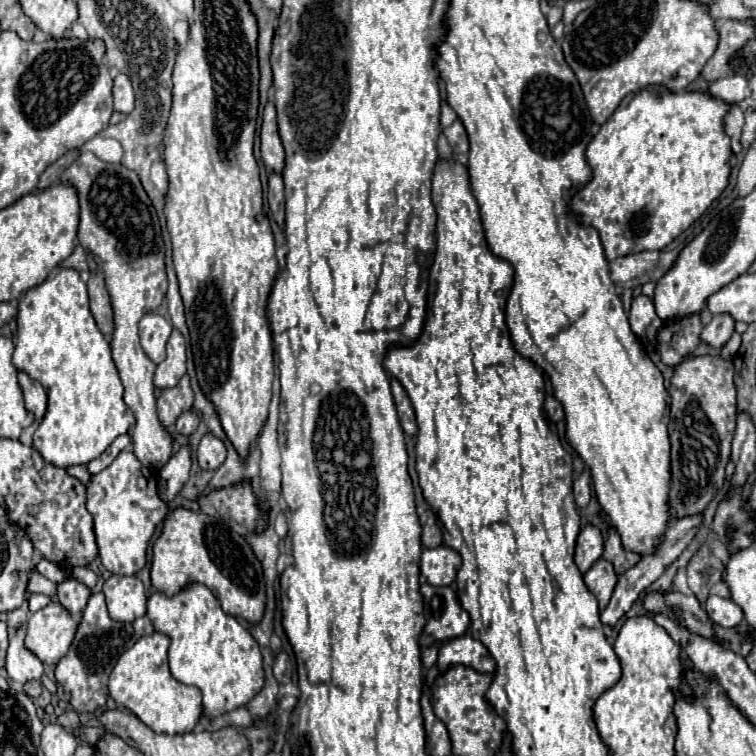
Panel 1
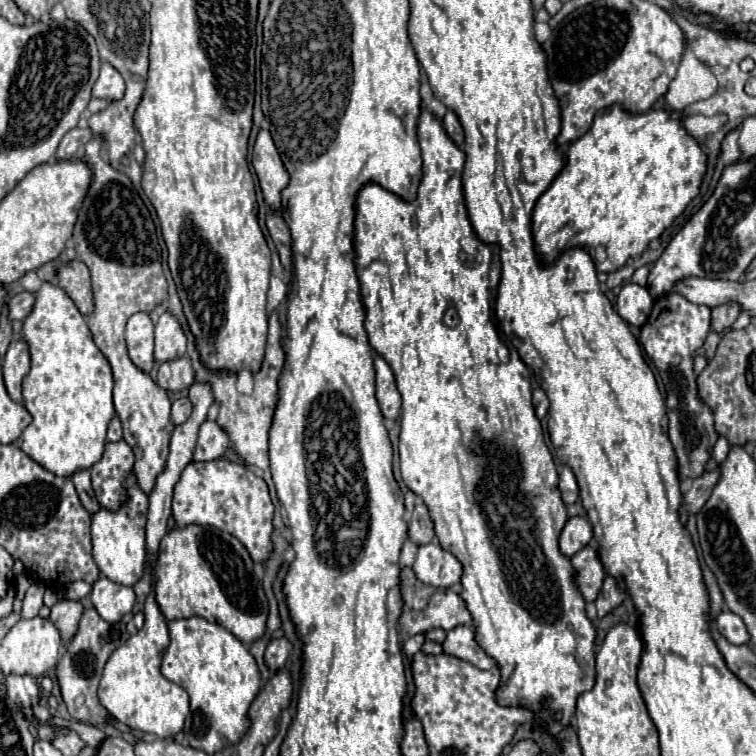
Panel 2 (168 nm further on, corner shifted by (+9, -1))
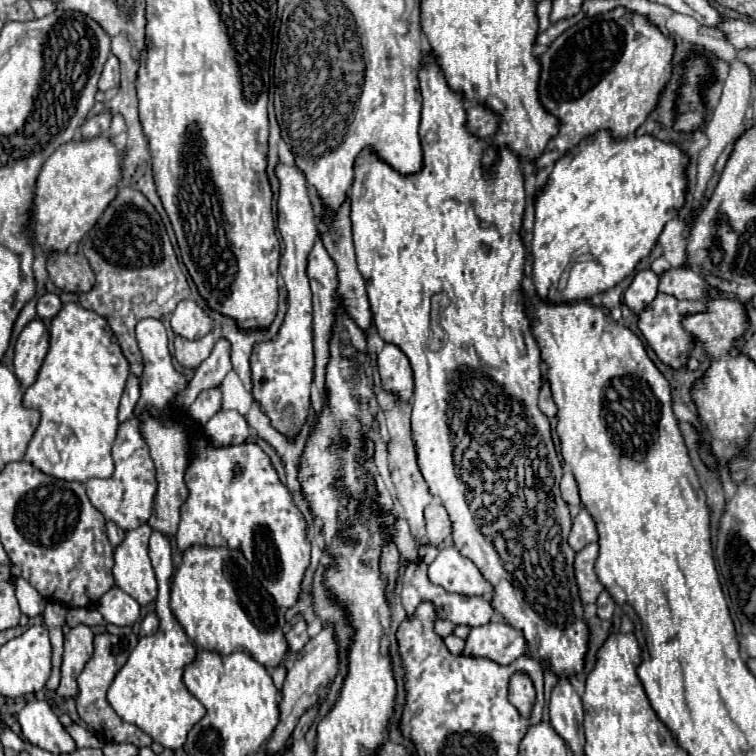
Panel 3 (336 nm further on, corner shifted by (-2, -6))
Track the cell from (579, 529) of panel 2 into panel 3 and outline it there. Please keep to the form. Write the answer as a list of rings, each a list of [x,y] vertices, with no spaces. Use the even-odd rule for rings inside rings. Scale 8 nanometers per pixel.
[[[581,510],[579,516],[573,518],[573,528],[569,534],[569,546],[575,552],[579,552],[579,550],[583,550],[583,546],[597,542],[597,540],[599,540],[599,534],[597,534],[593,518],[589,516],[587,510]]]

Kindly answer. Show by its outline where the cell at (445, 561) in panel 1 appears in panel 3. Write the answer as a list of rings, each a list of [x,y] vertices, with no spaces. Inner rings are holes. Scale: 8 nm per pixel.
[[[457,548],[439,550],[437,558],[429,566],[429,580],[447,592],[481,598],[491,596],[489,582],[469,558],[459,554]]]

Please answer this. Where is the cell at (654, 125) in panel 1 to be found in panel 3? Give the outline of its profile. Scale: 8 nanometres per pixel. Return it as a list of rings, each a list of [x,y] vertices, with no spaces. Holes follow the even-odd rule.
[[[599,130],[593,136],[583,138],[573,150],[569,150],[555,164],[553,172],[549,174],[547,184],[535,198],[535,226],[533,226],[533,240],[531,240],[531,256],[533,256],[533,284],[539,298],[545,302],[579,302],[597,292],[609,290],[615,284],[619,284],[623,278],[627,278],[637,268],[637,264],[651,254],[665,224],[673,220],[677,212],[683,208],[685,194],[687,194],[687,166],[689,166],[689,156],[677,144],[667,144],[651,134],[631,136],[631,138],[613,138],[609,130]]]

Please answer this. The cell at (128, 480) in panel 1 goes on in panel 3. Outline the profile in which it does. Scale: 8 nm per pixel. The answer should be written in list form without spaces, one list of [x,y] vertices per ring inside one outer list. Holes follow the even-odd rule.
[[[149,524],[129,530],[123,542],[115,548],[115,584],[121,590],[127,590],[127,594],[131,594],[141,606],[149,604],[157,596],[157,580],[151,568],[147,546],[151,532],[153,530]]]

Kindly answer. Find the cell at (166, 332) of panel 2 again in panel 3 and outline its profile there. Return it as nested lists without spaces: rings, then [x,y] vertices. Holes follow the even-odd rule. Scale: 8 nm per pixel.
[[[183,300],[171,316],[171,328],[181,338],[203,338],[211,332],[211,320],[193,300]]]

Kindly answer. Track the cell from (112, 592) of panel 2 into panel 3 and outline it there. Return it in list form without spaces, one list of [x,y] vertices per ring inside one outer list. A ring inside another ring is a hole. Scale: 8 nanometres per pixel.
[[[117,586],[99,598],[97,610],[101,612],[103,620],[113,626],[133,626],[141,616],[139,602]]]

